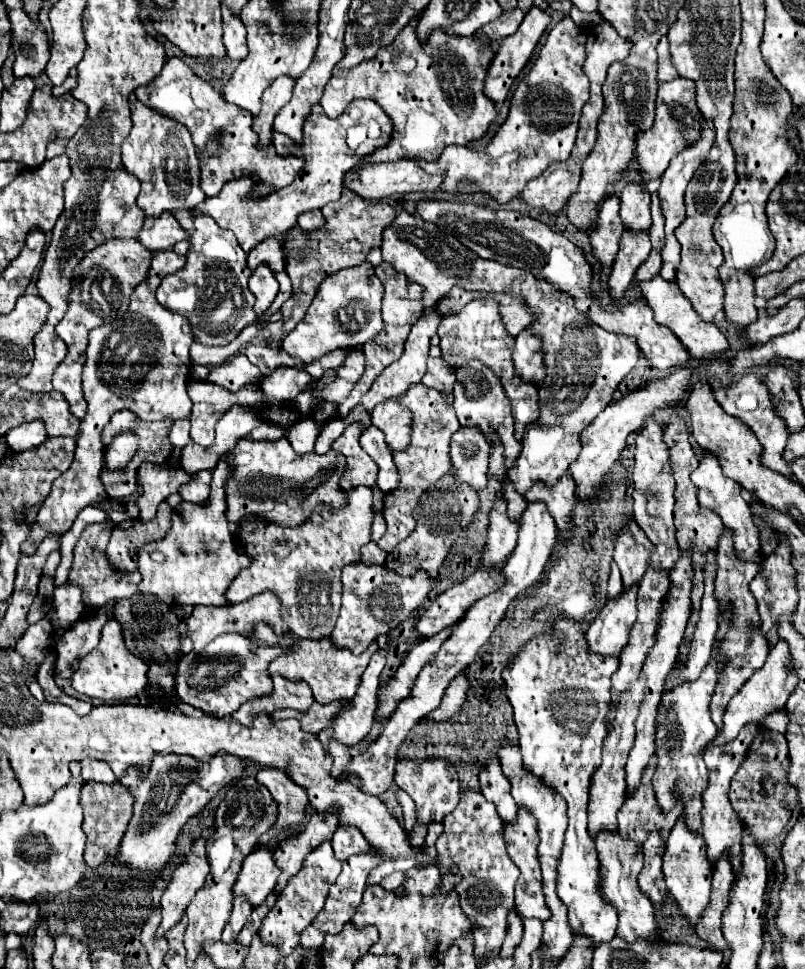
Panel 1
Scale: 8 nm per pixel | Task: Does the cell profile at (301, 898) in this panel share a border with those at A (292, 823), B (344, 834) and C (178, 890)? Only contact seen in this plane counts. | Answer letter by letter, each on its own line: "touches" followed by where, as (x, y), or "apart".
A: apart
B: touches (334, 853)
C: apart

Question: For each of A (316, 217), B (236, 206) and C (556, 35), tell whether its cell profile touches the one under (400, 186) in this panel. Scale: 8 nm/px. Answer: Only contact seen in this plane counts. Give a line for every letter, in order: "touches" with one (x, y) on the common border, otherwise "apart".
A: apart
B: touches (345, 174)
C: touches (441, 182)

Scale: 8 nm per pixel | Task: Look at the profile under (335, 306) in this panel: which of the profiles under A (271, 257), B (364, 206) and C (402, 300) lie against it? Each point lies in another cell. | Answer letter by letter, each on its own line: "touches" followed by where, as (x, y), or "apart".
A: apart
B: touches (317, 290)
C: touches (380, 309)

